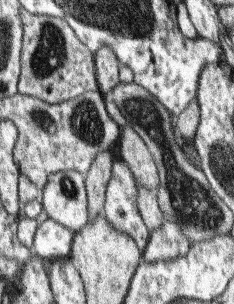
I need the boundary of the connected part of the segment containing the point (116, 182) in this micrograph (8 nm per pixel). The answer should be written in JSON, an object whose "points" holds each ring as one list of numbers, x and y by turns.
{"points":[[115,161,108,182,103,214,104,218,117,231,127,234,143,253,150,238,150,231,145,225,137,203,138,184,123,161]]}

